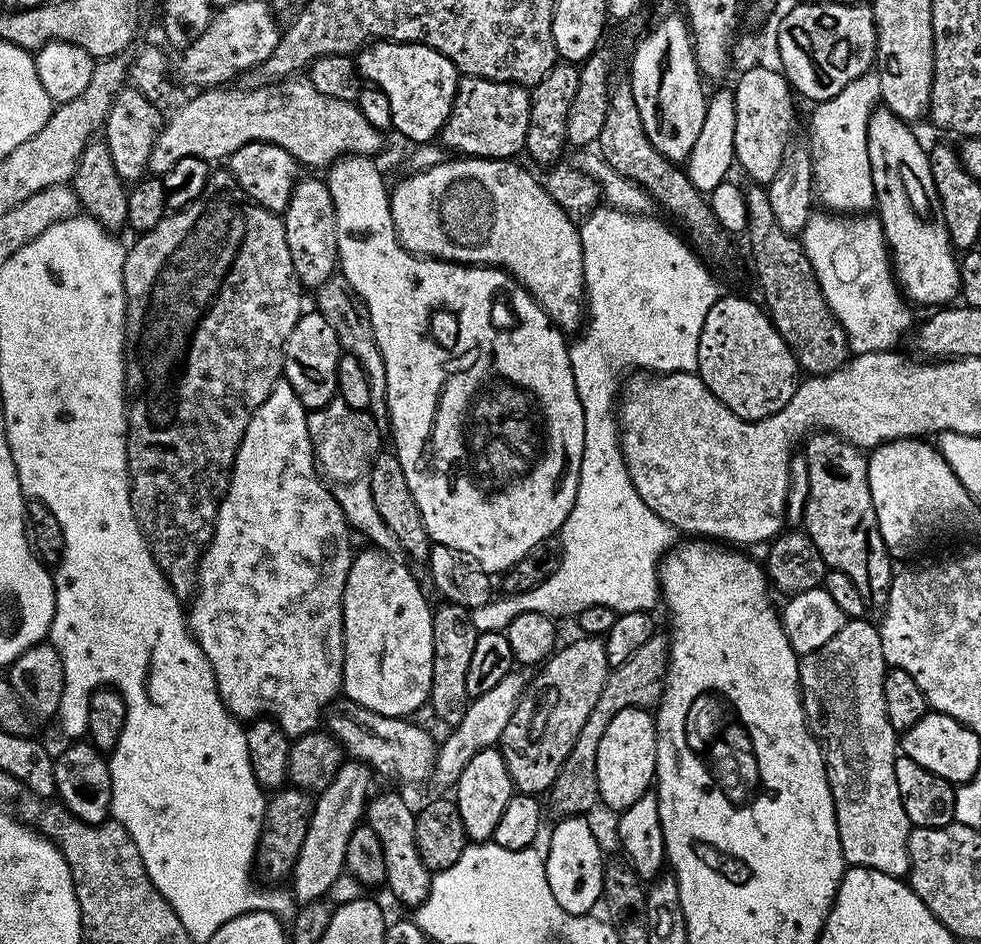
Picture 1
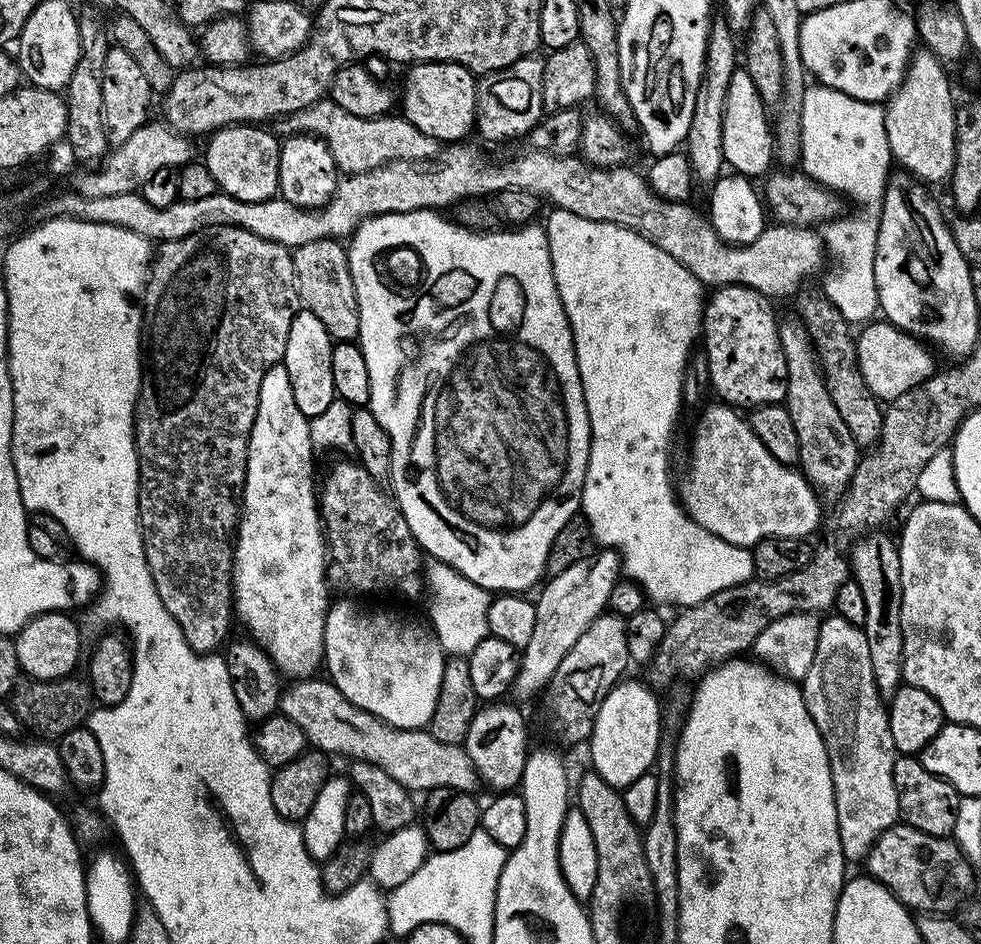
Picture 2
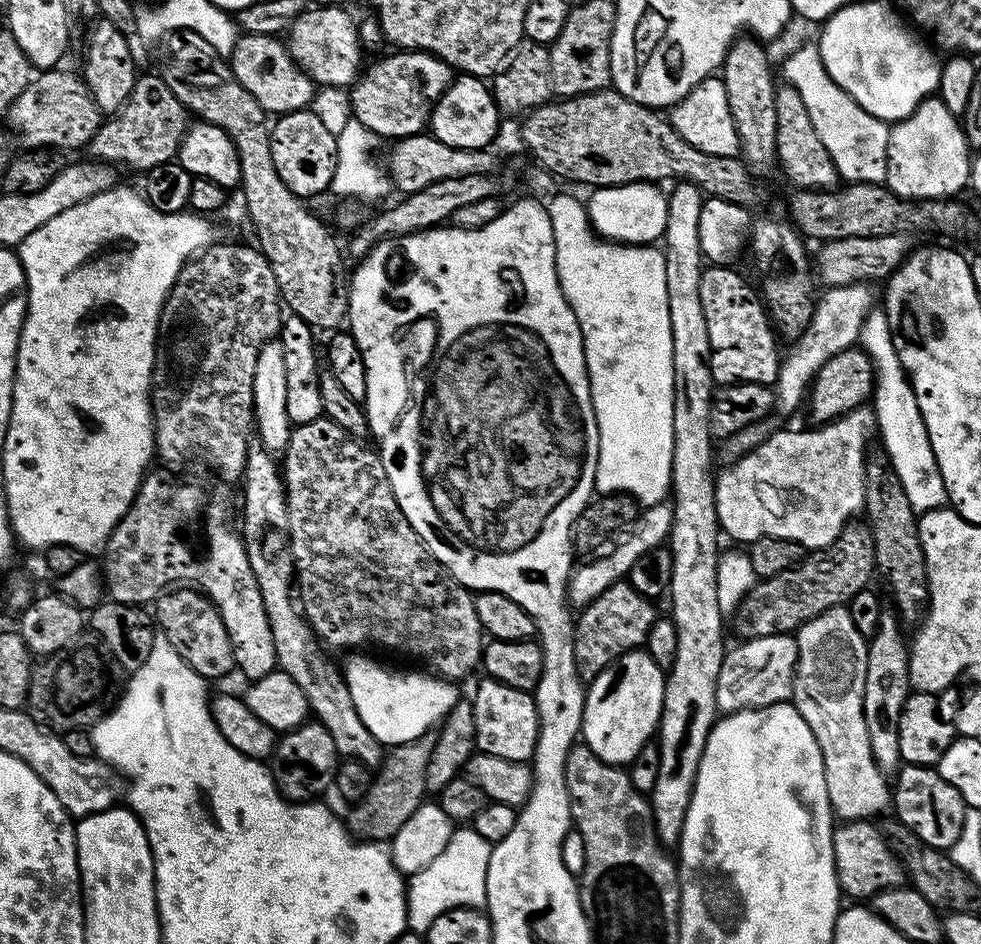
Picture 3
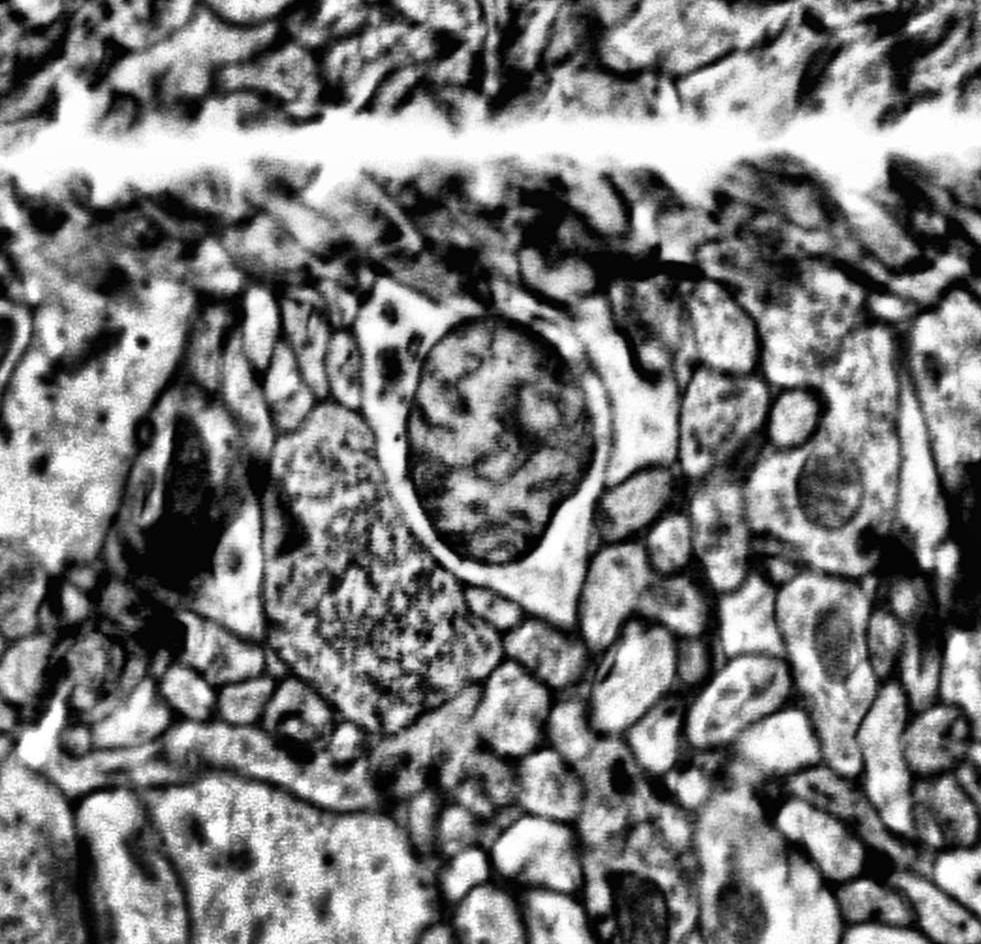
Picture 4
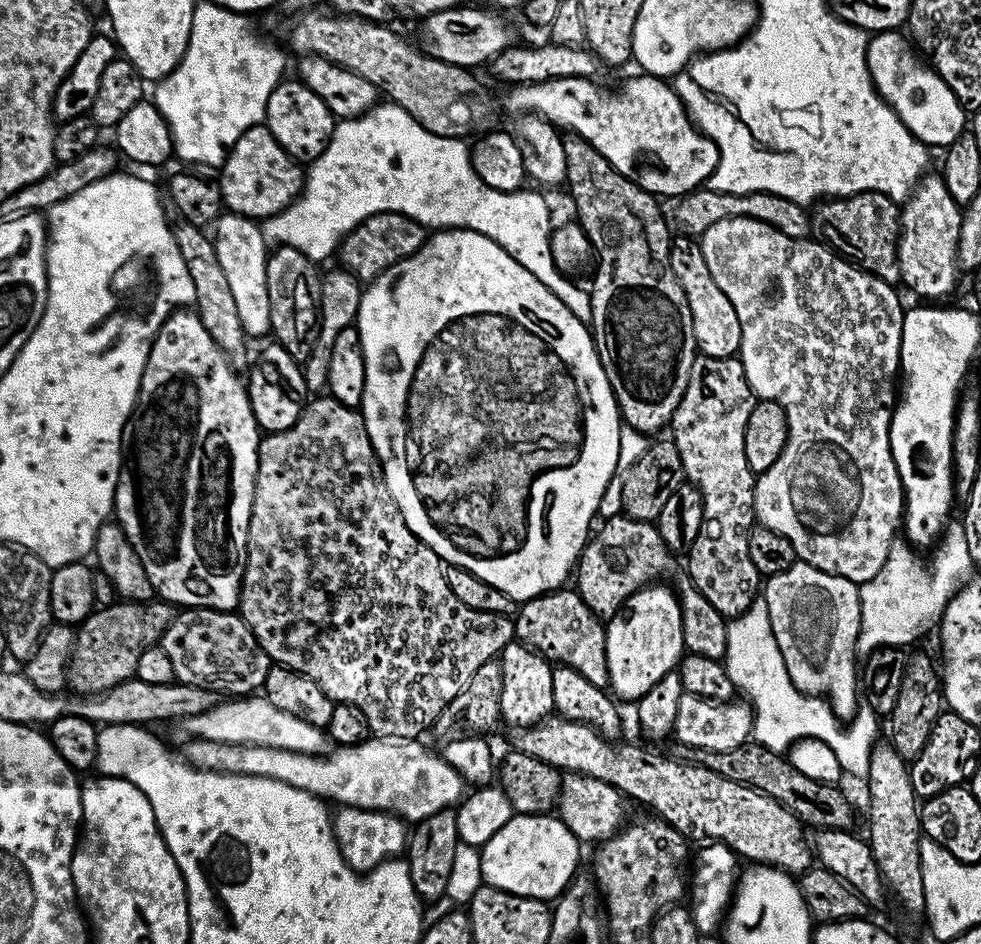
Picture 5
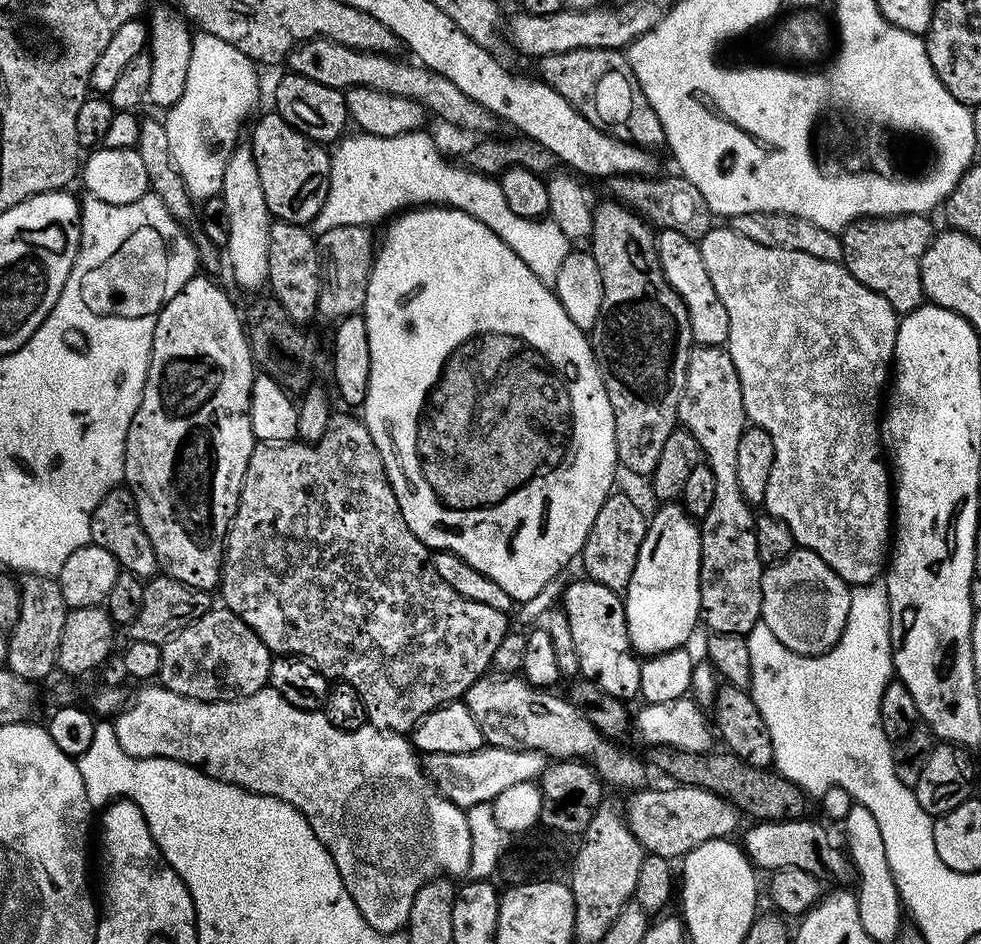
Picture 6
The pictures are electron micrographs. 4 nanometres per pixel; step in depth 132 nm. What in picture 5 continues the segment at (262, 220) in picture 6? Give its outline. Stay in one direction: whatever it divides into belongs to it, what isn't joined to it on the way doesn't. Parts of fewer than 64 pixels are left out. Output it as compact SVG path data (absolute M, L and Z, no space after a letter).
M225 211L215 221L214 243L218 263L228 279L230 292L234 296L236 312L247 337L262 336L271 331L271 310L267 290L267 264L270 245L264 239L264 230L259 223L250 222L249 217L237 216Z

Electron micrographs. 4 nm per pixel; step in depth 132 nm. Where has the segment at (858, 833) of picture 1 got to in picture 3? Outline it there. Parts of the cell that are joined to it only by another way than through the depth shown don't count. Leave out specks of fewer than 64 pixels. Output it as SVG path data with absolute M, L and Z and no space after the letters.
M847 607L831 608L824 612L824 652L812 652L812 624L806 622L794 633L800 658L796 661L796 686L794 703L806 718L806 726L814 734L824 759L826 794L832 803L832 811L841 821L872 820L879 817L884 807L890 804L890 780L876 765L872 752L870 734L864 717L864 691L866 690L866 637L854 626Z

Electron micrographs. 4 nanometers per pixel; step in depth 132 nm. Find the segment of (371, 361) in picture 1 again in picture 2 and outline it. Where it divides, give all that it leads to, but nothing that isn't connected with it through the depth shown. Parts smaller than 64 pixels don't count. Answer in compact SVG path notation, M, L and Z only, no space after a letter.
M315 240L303 244L292 252L296 293L300 296L303 311L314 314L326 326L333 341L352 342L360 335L358 298L348 265L348 253L339 240Z

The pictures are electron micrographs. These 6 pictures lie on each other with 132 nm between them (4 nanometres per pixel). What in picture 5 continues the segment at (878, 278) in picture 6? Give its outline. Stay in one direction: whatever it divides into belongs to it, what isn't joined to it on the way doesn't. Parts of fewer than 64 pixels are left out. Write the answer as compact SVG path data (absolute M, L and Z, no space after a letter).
M866 194L854 195L852 197L845 198L832 198L821 203L822 210L820 212L820 220L818 216L818 226L822 228L824 234L823 239L833 248L836 249L840 254L847 259L854 261L859 267L863 270L871 272L873 275L877 275L881 280L884 280L888 283L894 284L900 280L900 257L899 257L899 239L902 233L902 210L901 207L897 204L897 201L893 198L890 198L887 195L876 194L870 197Z

